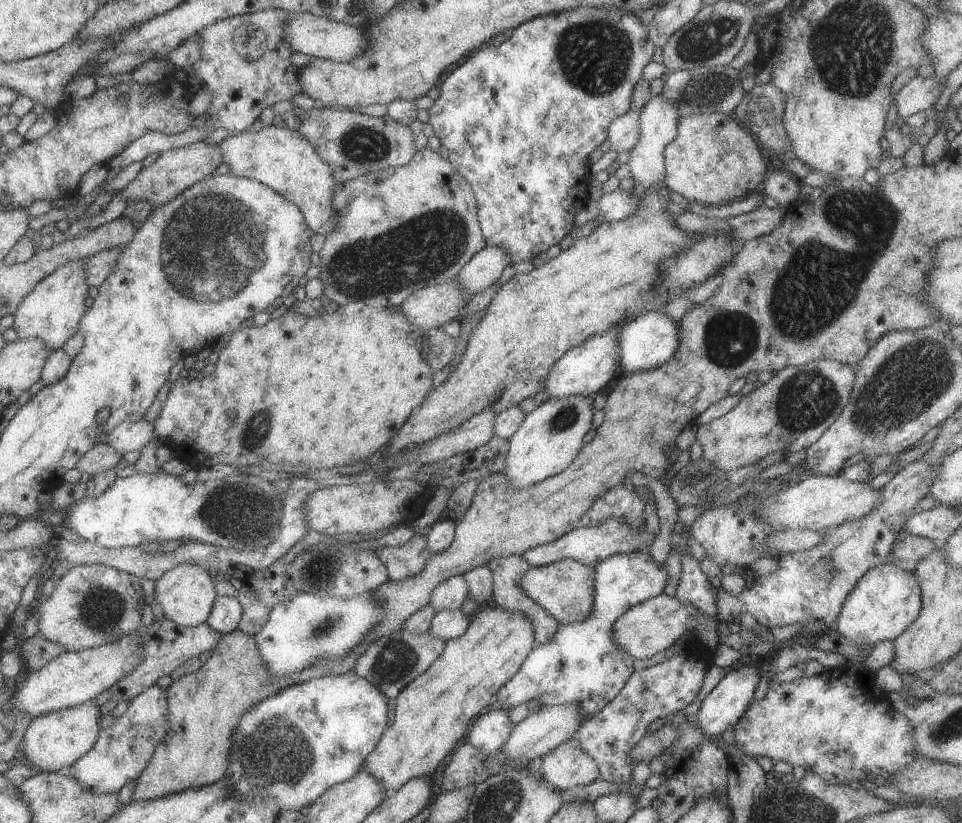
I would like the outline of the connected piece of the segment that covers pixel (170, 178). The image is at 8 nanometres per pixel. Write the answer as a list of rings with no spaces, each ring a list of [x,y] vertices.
[[[196,141],[185,147],[170,149],[160,153],[154,164],[142,169],[126,187],[122,189],[127,200],[146,199],[155,206],[174,200],[181,192],[193,184],[206,180],[223,162],[223,152],[218,143],[208,144],[206,141]]]

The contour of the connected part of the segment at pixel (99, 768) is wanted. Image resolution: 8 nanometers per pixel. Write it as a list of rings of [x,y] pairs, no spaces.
[[[157,685],[151,686],[132,699],[127,711],[113,725],[99,732],[92,750],[71,765],[70,776],[85,789],[96,794],[119,792],[124,784],[138,779],[148,766],[157,744],[164,738],[168,726],[166,693]]]

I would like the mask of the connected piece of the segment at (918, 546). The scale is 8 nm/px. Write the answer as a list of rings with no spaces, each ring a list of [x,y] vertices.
[[[909,534],[904,540],[898,542],[892,554],[892,562],[904,570],[914,572],[916,565],[938,546],[929,538]]]

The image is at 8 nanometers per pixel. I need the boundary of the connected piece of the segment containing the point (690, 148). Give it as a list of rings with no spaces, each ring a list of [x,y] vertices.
[[[704,113],[689,117],[680,117],[676,138],[666,145],[665,156],[665,184],[671,191],[678,192],[689,201],[707,205],[721,205],[733,203],[749,194],[760,191],[767,176],[766,160],[760,152],[758,141],[751,132],[746,132],[736,120],[724,113]]]

